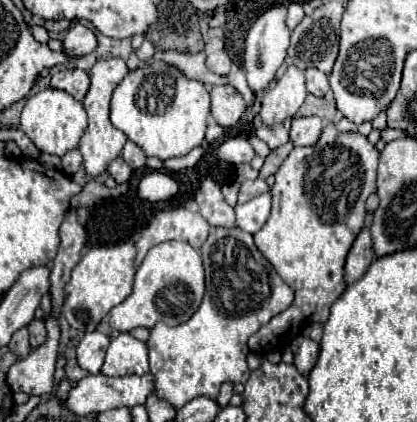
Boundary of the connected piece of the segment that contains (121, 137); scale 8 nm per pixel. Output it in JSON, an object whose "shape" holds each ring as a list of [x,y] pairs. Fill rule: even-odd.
{"shape":[[[110,57],[110,59],[100,59],[92,71],[90,71],[90,89],[82,101],[86,113],[88,113],[88,127],[80,139],[80,153],[84,157],[84,167],[86,173],[92,177],[98,177],[112,159],[116,159],[126,143],[126,135],[122,131],[118,131],[112,123],[110,123],[110,99],[112,93],[116,89],[116,85],[124,79],[124,75],[128,73],[128,65],[122,57]]]}

